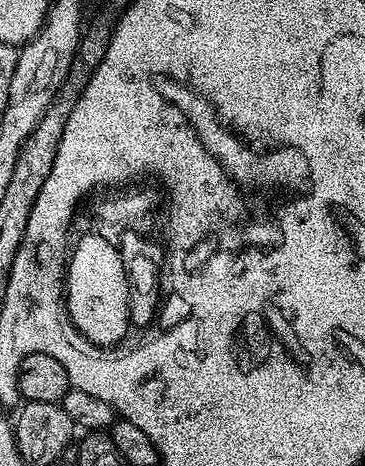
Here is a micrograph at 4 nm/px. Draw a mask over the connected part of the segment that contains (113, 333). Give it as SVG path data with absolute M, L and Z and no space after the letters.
M97 239L80 240L70 256L71 284L68 305L74 310L74 322L101 346L117 347L126 335L126 282L122 282L122 266L114 258L114 250Z

